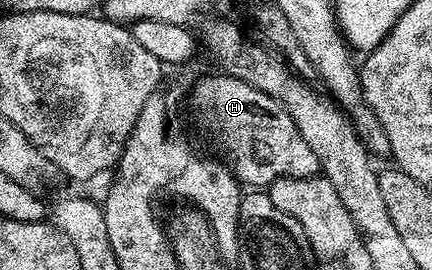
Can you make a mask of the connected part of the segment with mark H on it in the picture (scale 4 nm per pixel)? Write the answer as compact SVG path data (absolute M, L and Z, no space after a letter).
M214 73L205 75L192 88L191 106L244 187L266 188L278 178L313 178L320 173L313 148L305 144L297 124L293 124L293 116L281 103L231 74Z

